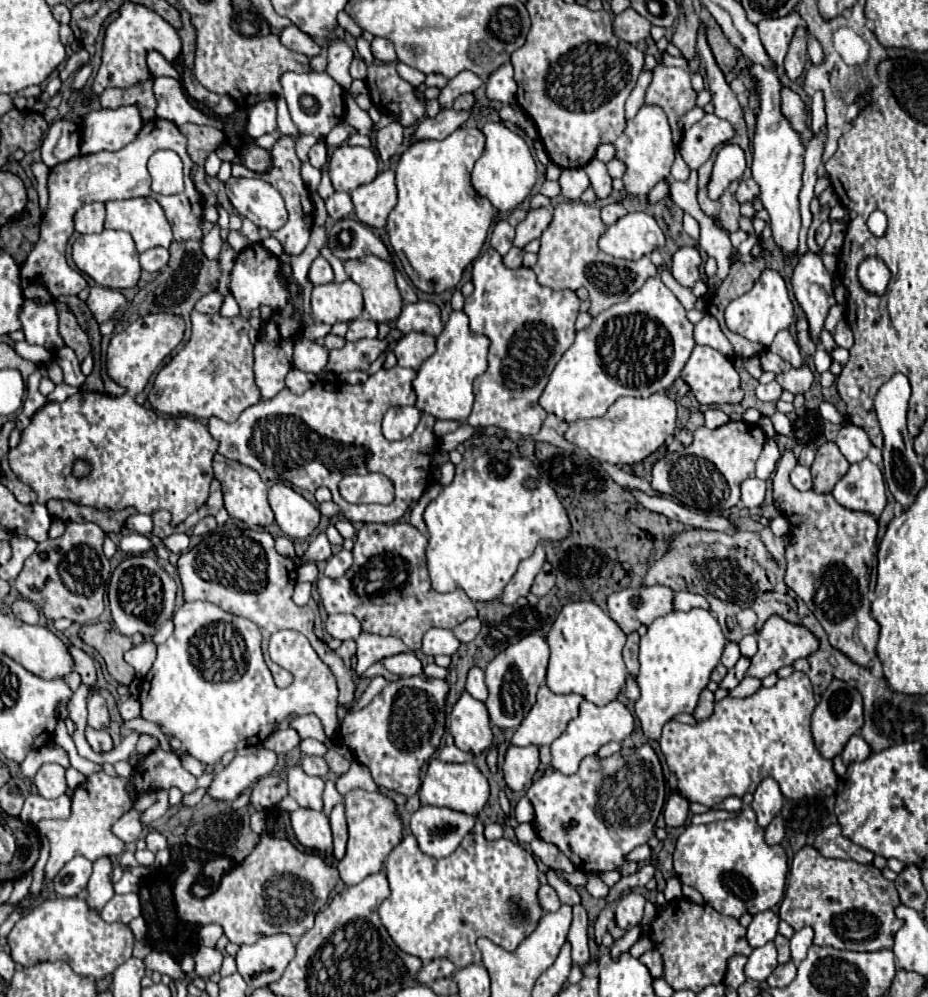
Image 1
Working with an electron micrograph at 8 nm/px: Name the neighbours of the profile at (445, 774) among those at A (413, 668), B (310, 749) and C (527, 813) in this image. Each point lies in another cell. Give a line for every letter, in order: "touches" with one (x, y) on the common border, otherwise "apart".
A: apart
B: apart
C: apart

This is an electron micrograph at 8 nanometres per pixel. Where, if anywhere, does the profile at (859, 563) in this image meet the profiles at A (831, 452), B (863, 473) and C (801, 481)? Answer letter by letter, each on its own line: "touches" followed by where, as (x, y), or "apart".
A: touches (820, 492)
B: touches (851, 508)
C: touches (793, 484)

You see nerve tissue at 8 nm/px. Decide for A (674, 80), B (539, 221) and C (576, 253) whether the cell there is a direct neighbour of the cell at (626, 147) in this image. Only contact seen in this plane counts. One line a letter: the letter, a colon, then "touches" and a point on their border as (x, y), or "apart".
A: touches (666, 118)
B: apart
C: apart

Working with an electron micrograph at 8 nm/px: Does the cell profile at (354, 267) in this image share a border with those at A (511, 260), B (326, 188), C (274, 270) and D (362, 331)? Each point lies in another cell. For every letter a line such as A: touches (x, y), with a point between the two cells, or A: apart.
A: apart
B: apart
C: apart
D: touches (371, 318)

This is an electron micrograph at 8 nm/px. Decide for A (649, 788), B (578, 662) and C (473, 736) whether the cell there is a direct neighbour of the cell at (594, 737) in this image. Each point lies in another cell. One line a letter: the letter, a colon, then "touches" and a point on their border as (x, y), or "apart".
A: touches (578, 766)
B: touches (599, 704)
C: apart

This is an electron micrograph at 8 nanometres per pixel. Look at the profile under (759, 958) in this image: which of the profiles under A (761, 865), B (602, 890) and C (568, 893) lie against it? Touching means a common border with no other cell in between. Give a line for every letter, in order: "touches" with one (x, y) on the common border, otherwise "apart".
A: apart
B: apart
C: apart

